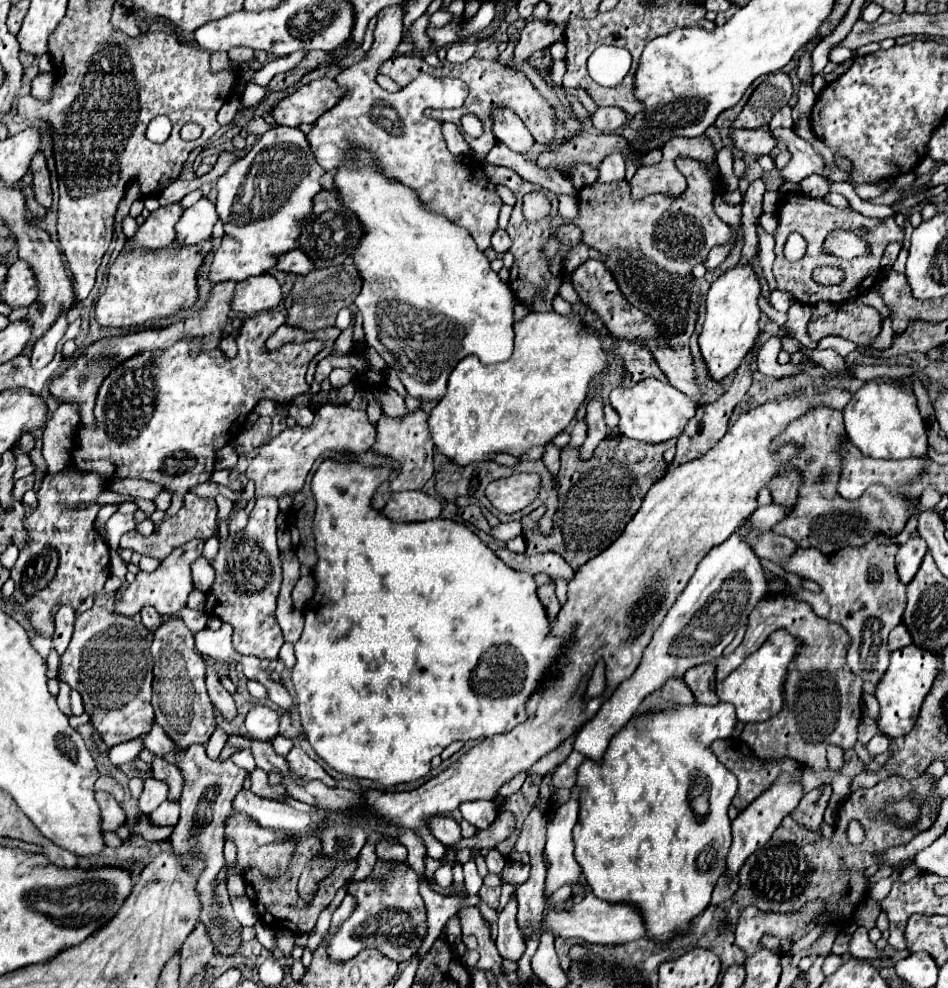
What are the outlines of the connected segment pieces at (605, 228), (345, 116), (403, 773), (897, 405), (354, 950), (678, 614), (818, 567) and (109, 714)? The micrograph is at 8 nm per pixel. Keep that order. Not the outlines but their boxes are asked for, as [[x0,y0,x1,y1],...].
[[572,160,730,276],[306,6,502,250],[292,460,566,786],[844,380,926,460],[328,860,426,962],[574,534,768,762],[782,536,906,684],[60,606,154,748]]

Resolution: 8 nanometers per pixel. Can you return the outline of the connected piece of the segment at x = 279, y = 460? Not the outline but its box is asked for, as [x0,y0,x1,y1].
[246,406,376,496]

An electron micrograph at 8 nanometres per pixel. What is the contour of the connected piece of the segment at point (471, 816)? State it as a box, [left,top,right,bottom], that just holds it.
[458,800,498,830]

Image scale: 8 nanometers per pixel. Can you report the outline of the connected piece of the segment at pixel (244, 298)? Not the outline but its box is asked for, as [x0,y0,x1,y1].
[230,274,282,316]

